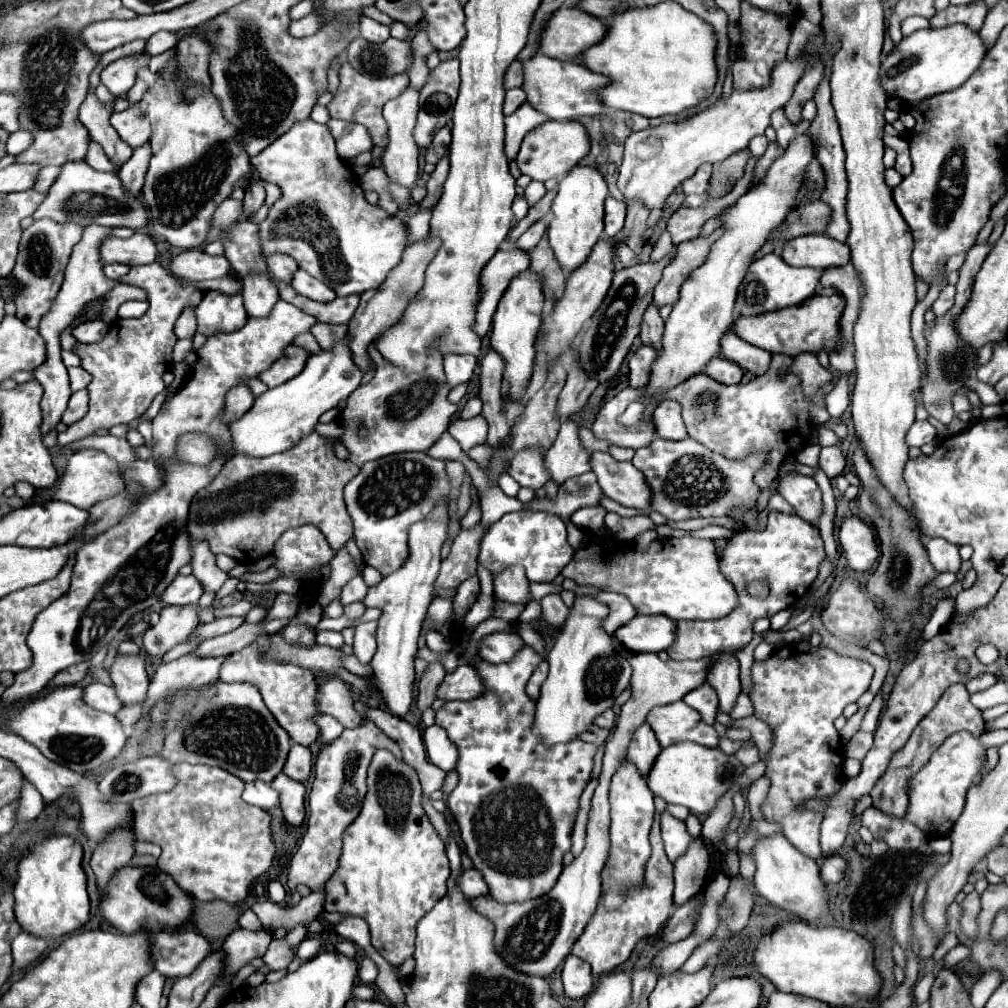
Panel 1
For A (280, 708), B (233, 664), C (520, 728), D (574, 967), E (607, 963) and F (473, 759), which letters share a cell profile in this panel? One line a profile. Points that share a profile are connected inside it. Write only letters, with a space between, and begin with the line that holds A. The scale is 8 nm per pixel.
A B
C F
D
E

